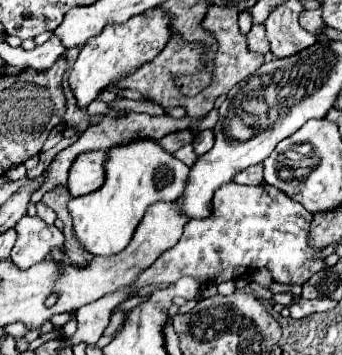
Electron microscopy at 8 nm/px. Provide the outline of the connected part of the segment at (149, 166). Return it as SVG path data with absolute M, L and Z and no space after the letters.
M133 141L109 149L105 163L107 179L99 191L69 201L67 209L73 217L73 235L77 243L91 255L113 255L127 247L135 227L145 215L145 209L157 201L175 201L185 191L189 167L171 153L151 141Z

